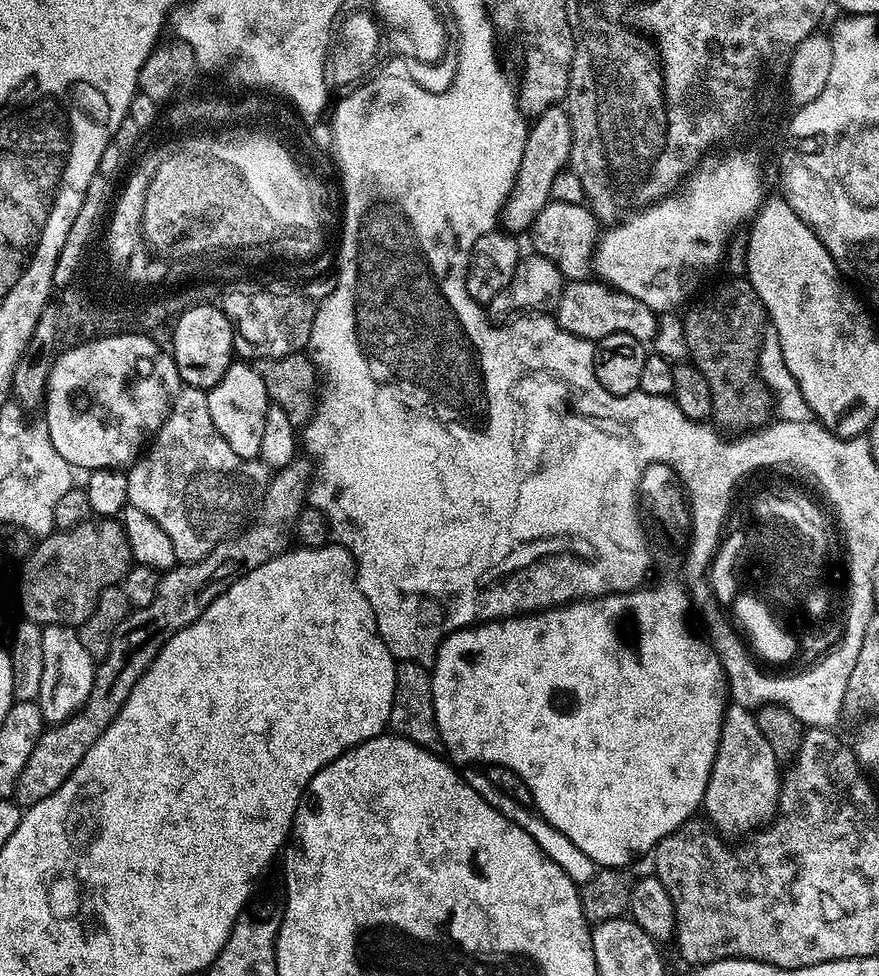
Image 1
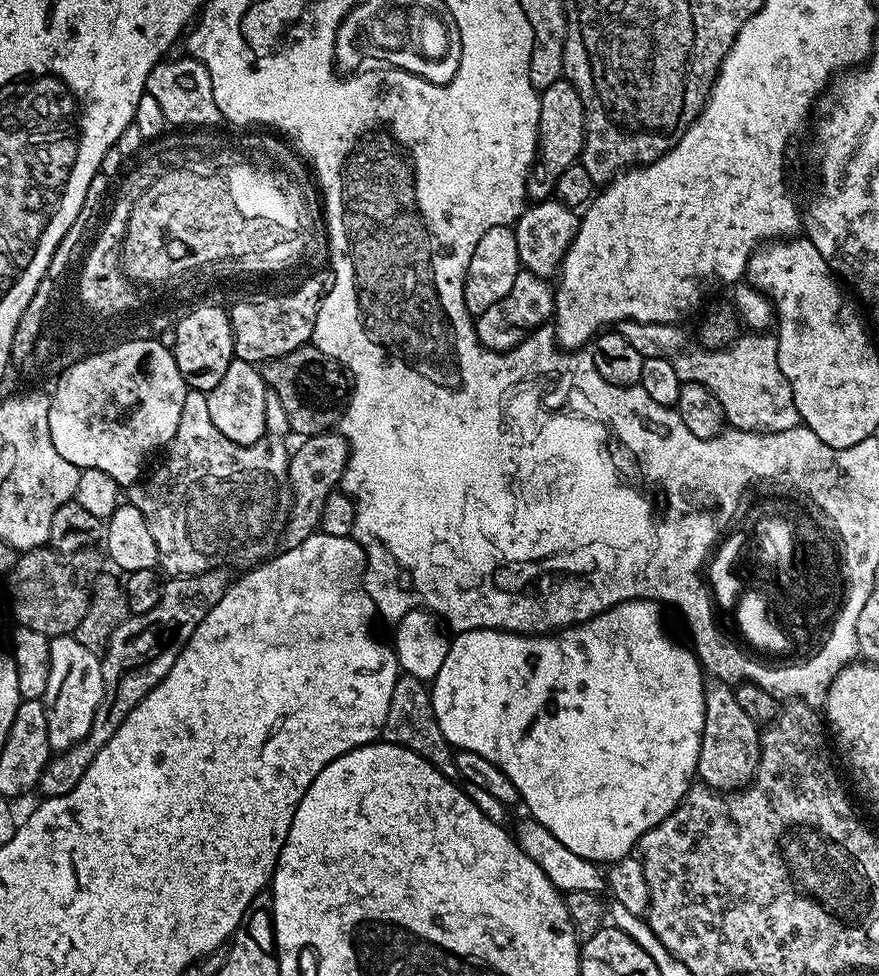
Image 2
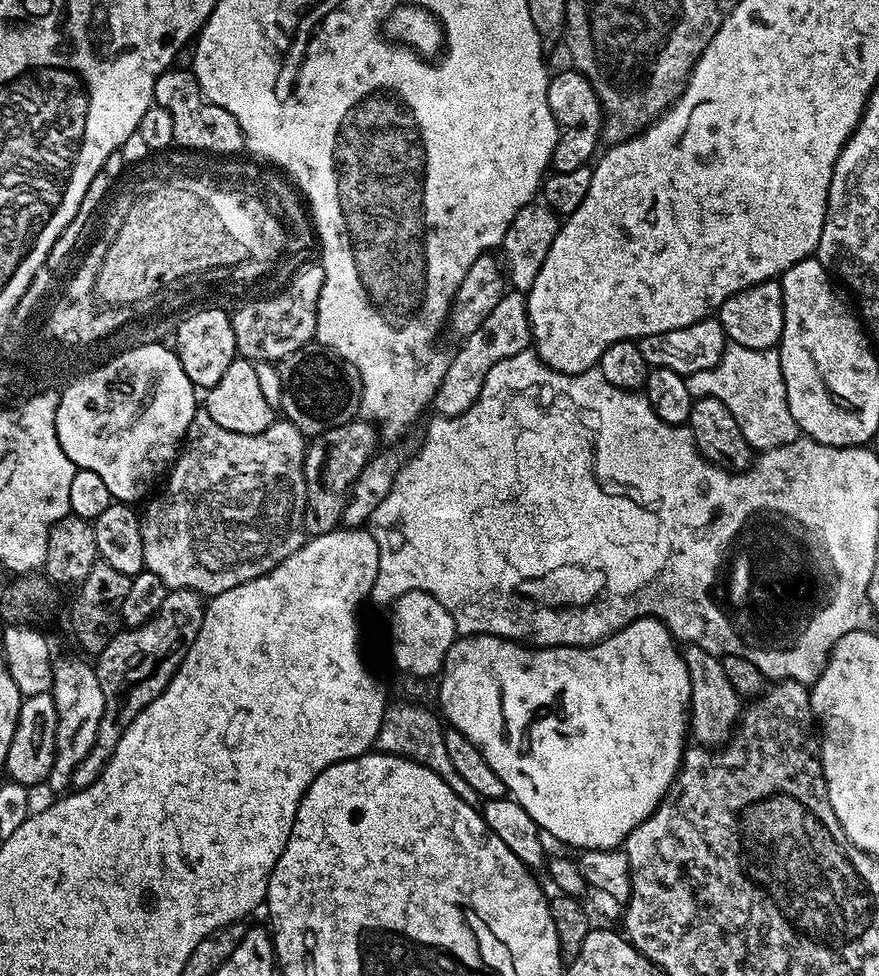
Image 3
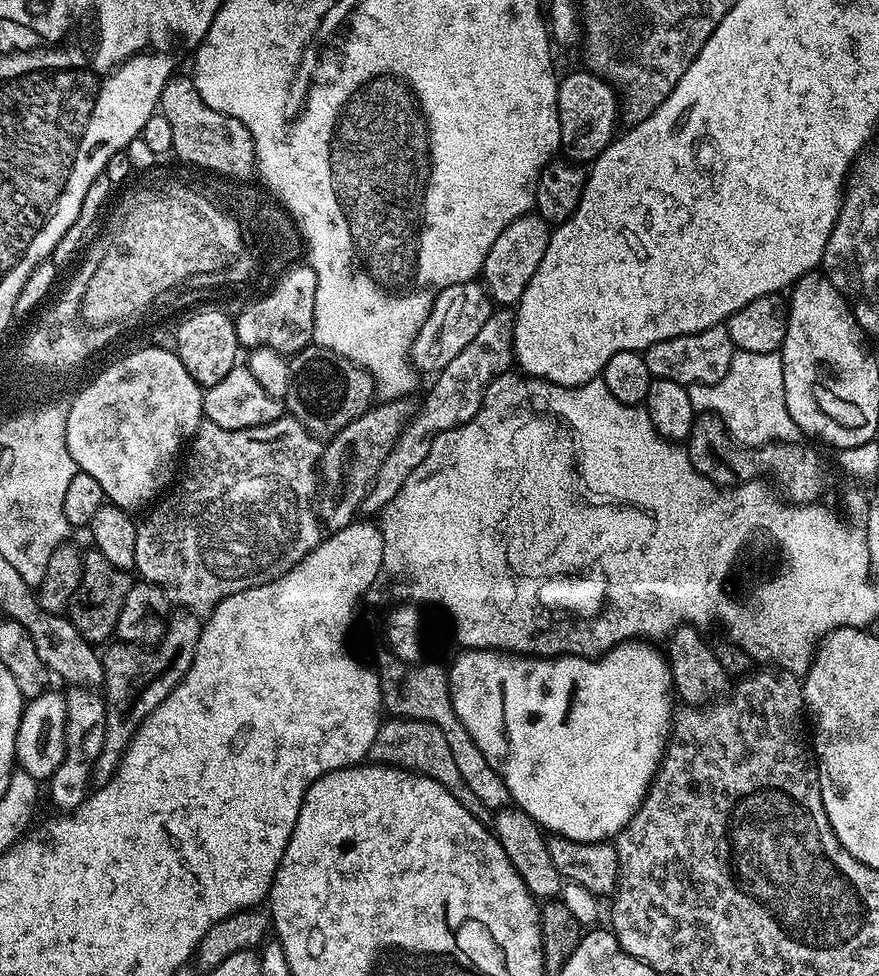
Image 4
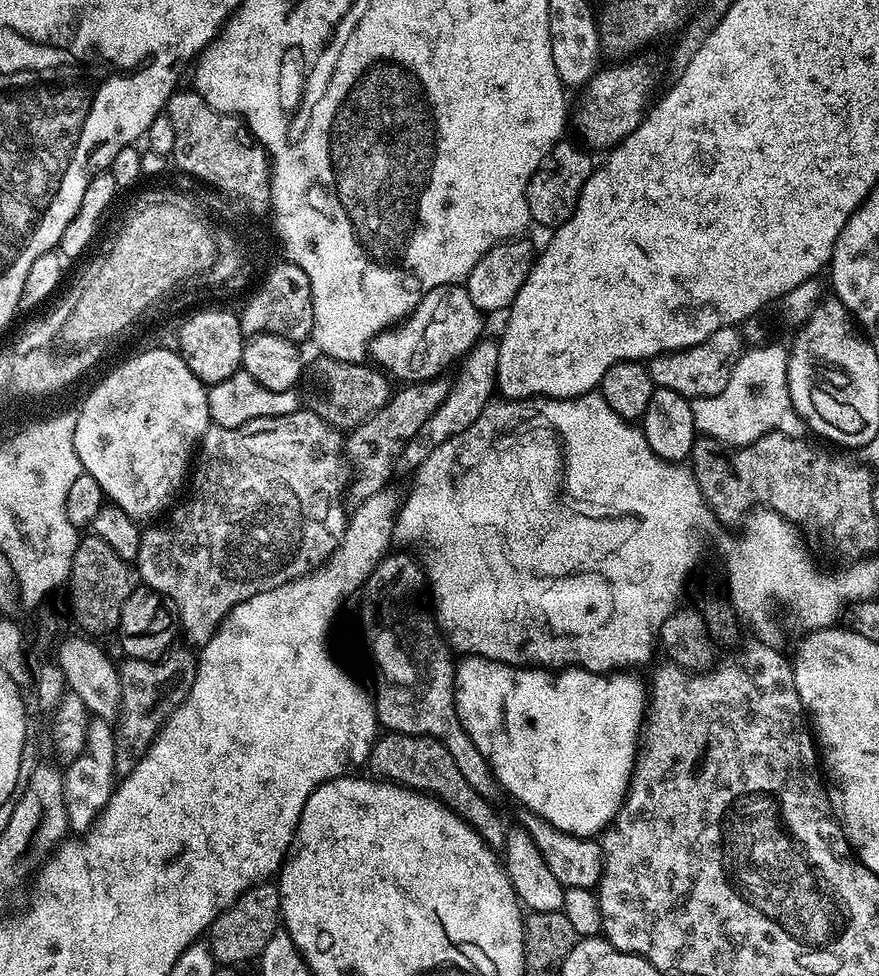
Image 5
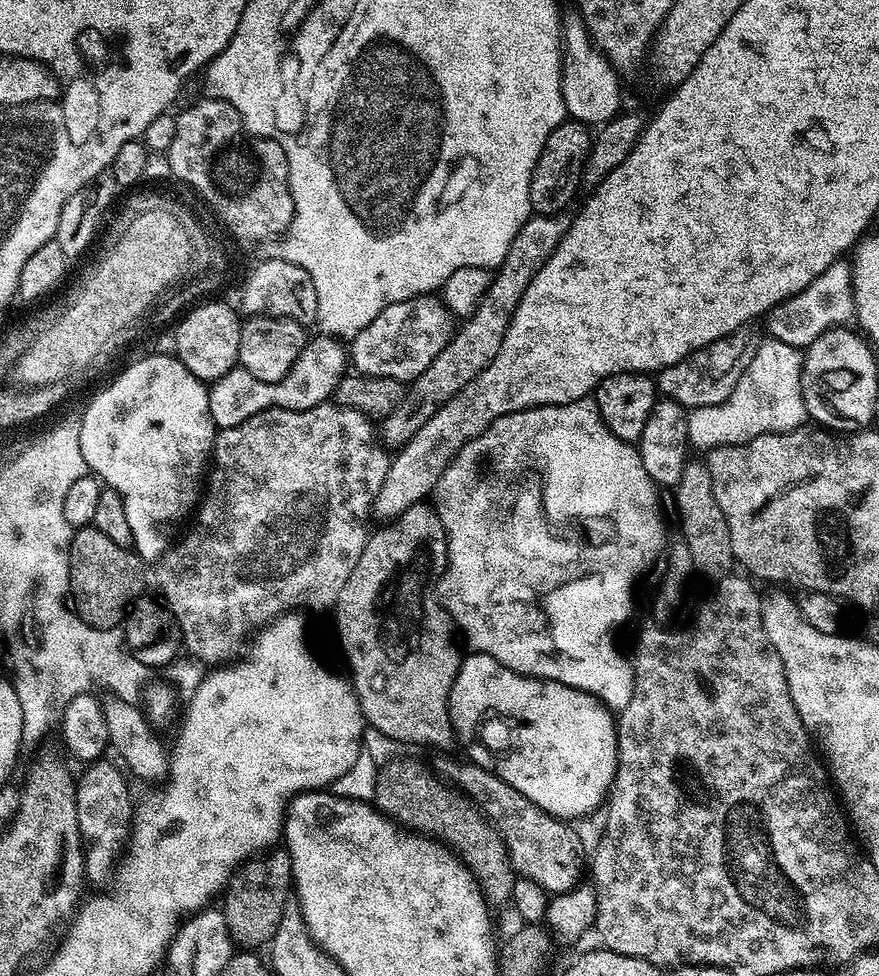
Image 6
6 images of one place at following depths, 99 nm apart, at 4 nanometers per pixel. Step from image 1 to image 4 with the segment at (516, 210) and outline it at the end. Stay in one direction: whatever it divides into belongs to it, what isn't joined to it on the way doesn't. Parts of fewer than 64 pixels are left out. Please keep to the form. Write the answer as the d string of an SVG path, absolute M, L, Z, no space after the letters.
M581 70L581 72L570 73L569 76L565 78L565 80L563 77L563 79L557 83L556 89L558 90L558 102L556 103L556 109L558 110L558 118L560 119L560 146L563 155L573 162L591 162L595 160L596 157L602 154L602 150L606 150L606 146L612 143L618 132L618 127L616 128L616 120L618 124L618 92L616 88L609 84L603 76L596 76L593 72Z

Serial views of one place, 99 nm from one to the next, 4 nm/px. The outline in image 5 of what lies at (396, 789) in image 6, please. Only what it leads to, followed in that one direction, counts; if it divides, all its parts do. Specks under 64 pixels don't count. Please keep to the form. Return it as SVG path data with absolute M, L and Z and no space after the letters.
M388 732L381 735L372 746L372 752L368 755L367 767L373 768L377 777L385 781L423 793L426 796L435 797L451 812L456 813L465 820L473 830L482 837L489 848L493 850L503 849L506 825L504 820L496 813L496 804L487 800L466 778L458 771L454 758L450 758L450 750L442 746L429 736L411 736L410 734L398 734Z

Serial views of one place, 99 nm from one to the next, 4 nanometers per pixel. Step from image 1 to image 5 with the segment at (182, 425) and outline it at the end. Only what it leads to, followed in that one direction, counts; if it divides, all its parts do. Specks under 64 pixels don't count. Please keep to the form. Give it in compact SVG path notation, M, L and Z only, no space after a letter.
M301 410L285 416L267 416L266 418L254 418L242 426L227 428L212 424L206 430L206 434L198 441L198 455L194 460L194 471L190 476L190 488L192 484L192 497L171 513L172 521L161 528L148 526L140 533L140 549L138 558L134 561L134 567L139 579L155 592L160 592L166 599L172 600L176 607L176 614L180 617L180 632L189 640L189 645L203 646L210 642L210 638L220 629L220 624L228 617L230 612L242 602L254 598L254 594L262 594L268 590L274 590L286 582L296 580L300 576L307 576L309 572L323 567L344 538L347 531L350 516L344 513L344 504L340 501L340 495L345 495L350 484L350 460L346 455L346 436L341 429L332 424L327 424L321 416L311 410Z

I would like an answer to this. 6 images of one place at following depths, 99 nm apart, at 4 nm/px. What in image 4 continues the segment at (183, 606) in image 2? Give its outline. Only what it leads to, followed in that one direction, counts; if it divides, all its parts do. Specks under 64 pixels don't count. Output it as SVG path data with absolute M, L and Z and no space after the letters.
M183 610L177 613L177 616L175 613L169 619L166 634L155 646L112 642L103 649L102 699L106 710L106 738L102 742L102 754L98 756L92 771L92 782L96 788L110 782L142 722L159 704L166 702L166 698L180 685L194 662L202 627L201 619Z

